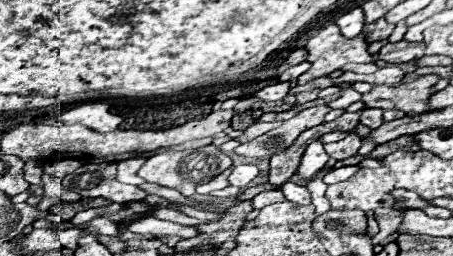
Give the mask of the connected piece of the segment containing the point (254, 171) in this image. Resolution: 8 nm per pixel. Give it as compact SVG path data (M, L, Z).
M238 164L234 166L228 182L236 188L246 188L258 176L258 168L254 164Z

